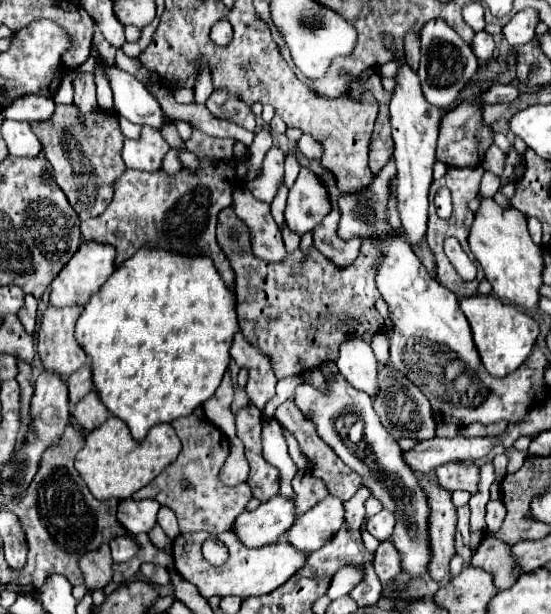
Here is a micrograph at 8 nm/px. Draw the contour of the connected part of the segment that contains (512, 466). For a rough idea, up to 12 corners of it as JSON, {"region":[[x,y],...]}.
{"region":[[513,447],[506,451],[509,458],[507,474],[518,471],[527,458],[527,453]]}

